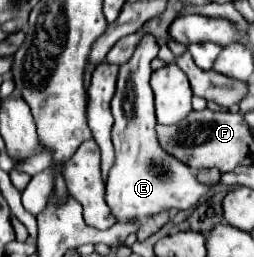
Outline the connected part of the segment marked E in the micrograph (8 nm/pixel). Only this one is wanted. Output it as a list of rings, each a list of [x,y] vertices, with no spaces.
[[[143,34],[143,44],[135,50],[131,60],[119,68],[117,92],[111,100],[111,112],[115,118],[113,124],[113,146],[115,162],[109,170],[105,202],[111,208],[111,214],[121,220],[145,220],[163,210],[187,210],[195,206],[213,184],[203,184],[197,180],[195,172],[167,154],[157,140],[157,118],[153,108],[153,90],[149,86],[151,60],[157,56],[159,46],[151,34]]]

